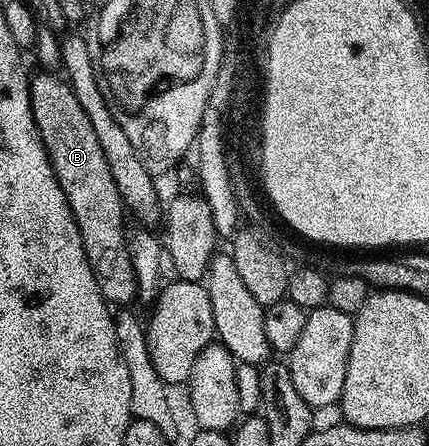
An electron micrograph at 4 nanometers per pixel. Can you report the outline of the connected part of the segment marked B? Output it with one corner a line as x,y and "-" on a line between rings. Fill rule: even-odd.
39,71
36,77
34,74
30,78
35,126
81,231
81,243
101,295
112,306
127,307
135,293
140,292
140,287
135,280
135,264
131,262
133,249
127,246
127,229
123,226
123,196
117,191
117,183
113,183
111,168
105,163
105,151
101,151
101,143
97,143
89,115
85,115
81,103
77,103
77,95
73,95
70,84
62,76
54,77
53,74

